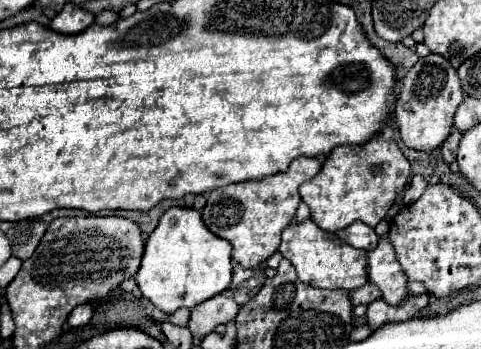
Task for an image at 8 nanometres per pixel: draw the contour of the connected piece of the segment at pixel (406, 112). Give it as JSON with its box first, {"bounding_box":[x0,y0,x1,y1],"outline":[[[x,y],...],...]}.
{"bounding_box":[394,55,464,151],"outline":[[[428,55],[418,59],[418,63],[402,79],[402,89],[394,109],[394,121],[398,125],[400,137],[406,147],[416,151],[434,151],[444,143],[452,131],[452,119],[462,103],[464,95],[460,89],[460,79],[456,69],[440,55]]]}

